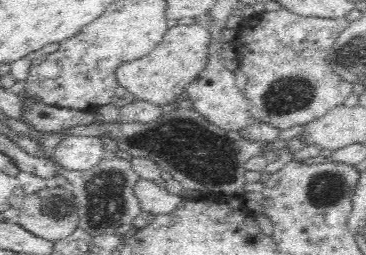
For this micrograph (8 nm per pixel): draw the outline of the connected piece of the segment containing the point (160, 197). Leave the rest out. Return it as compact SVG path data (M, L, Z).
M140 178L135 191L142 211L153 216L171 213L183 199L183 196L171 195L167 189L159 187L155 180Z

